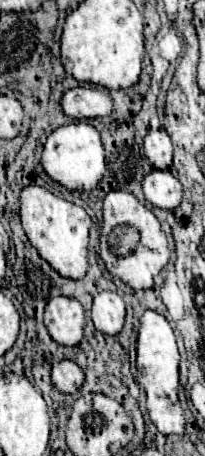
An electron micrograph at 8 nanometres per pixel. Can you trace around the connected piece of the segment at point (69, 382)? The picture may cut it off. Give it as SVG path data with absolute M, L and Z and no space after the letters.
M60 360L52 364L52 384L64 394L74 394L84 384L84 372L74 360Z

